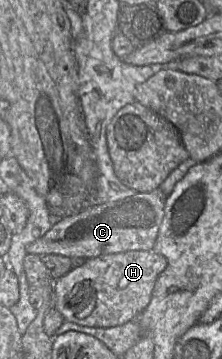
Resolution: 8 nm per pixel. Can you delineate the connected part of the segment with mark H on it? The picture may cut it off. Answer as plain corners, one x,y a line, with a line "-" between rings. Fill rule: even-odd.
134,250
89,258
83,265
72,268
70,272
54,281
54,308
56,308
62,314
65,321
73,322
81,326
108,328
123,325
131,320
136,319
137,316
148,306
152,297
155,283
159,275
164,271
166,267
167,259
163,255
158,254
153,250

